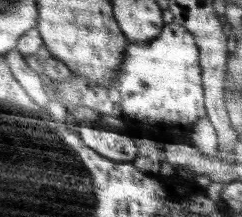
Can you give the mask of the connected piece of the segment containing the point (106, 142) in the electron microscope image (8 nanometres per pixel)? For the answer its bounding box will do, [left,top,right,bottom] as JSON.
[81,124,139,162]

